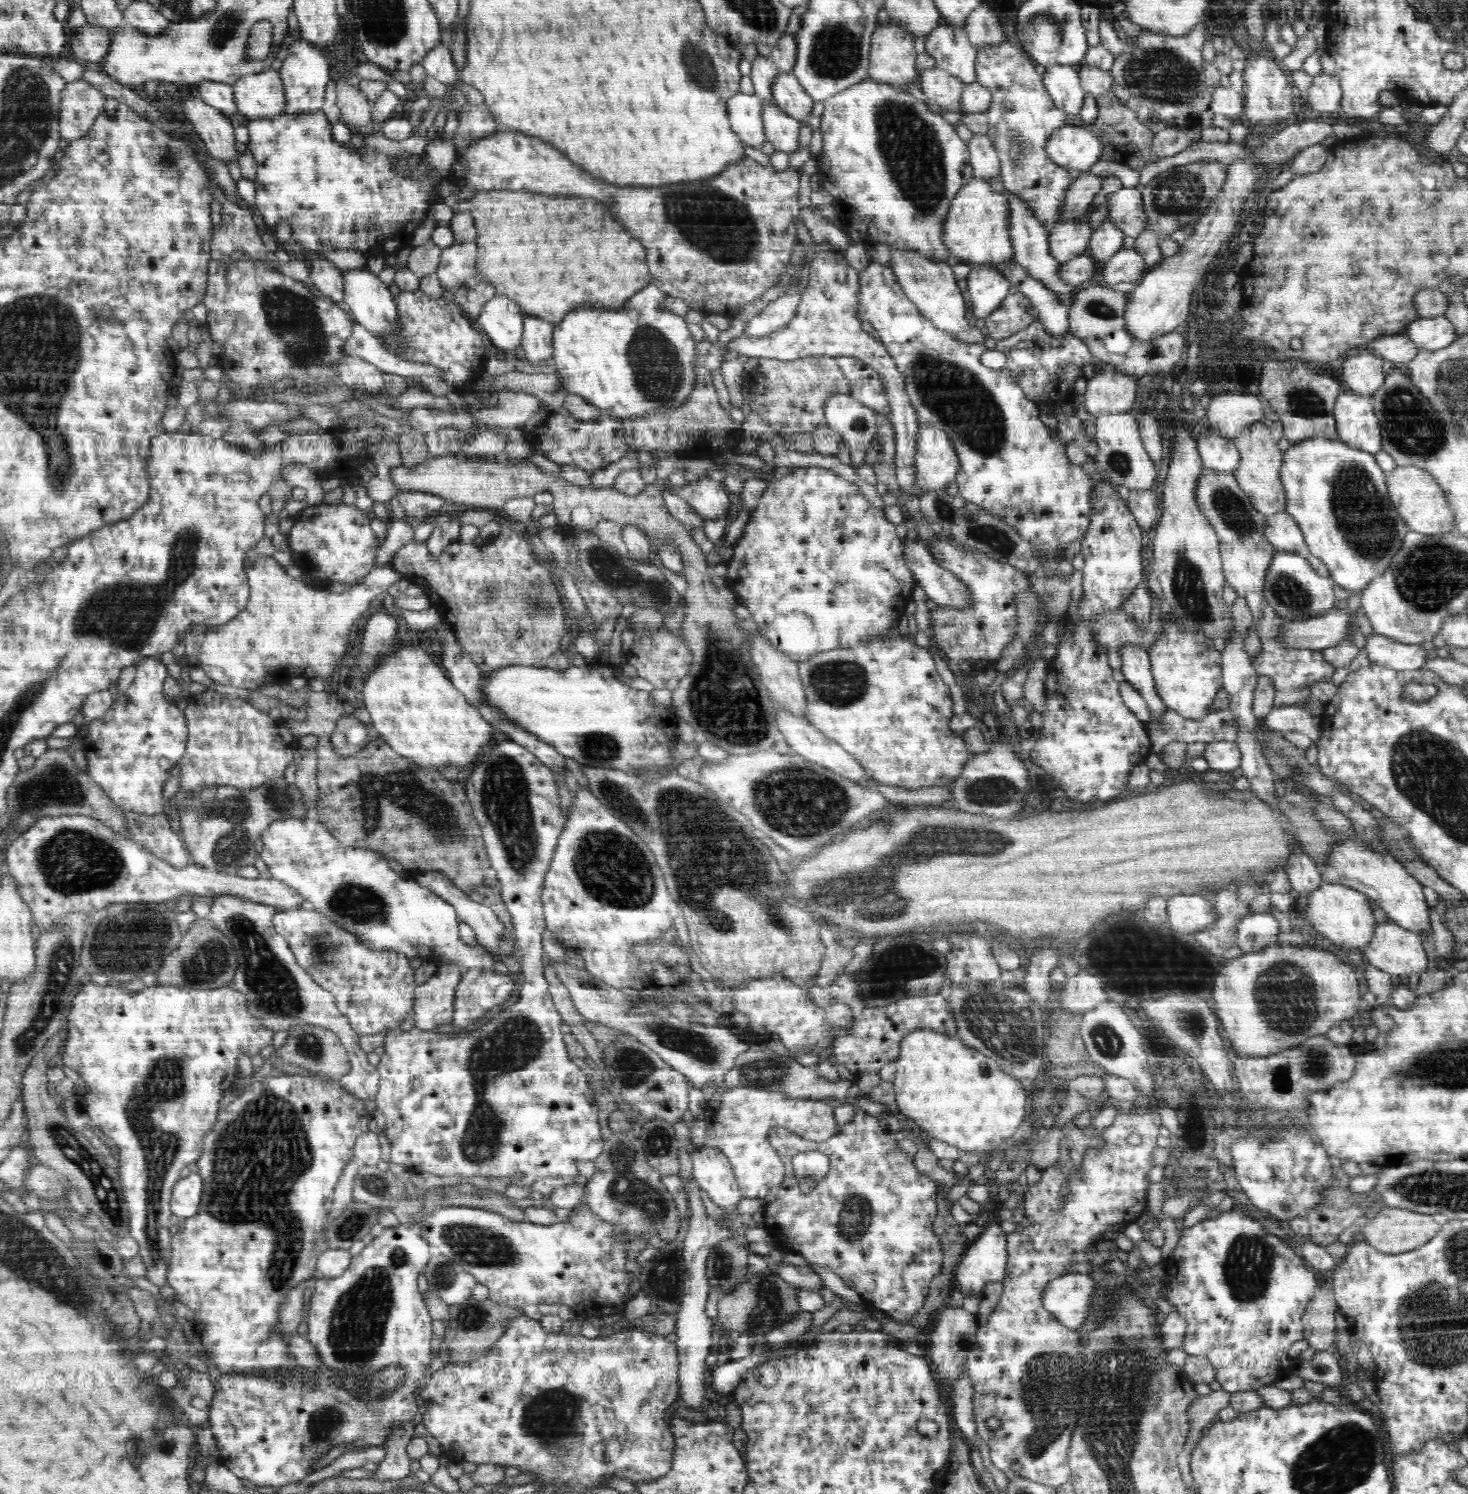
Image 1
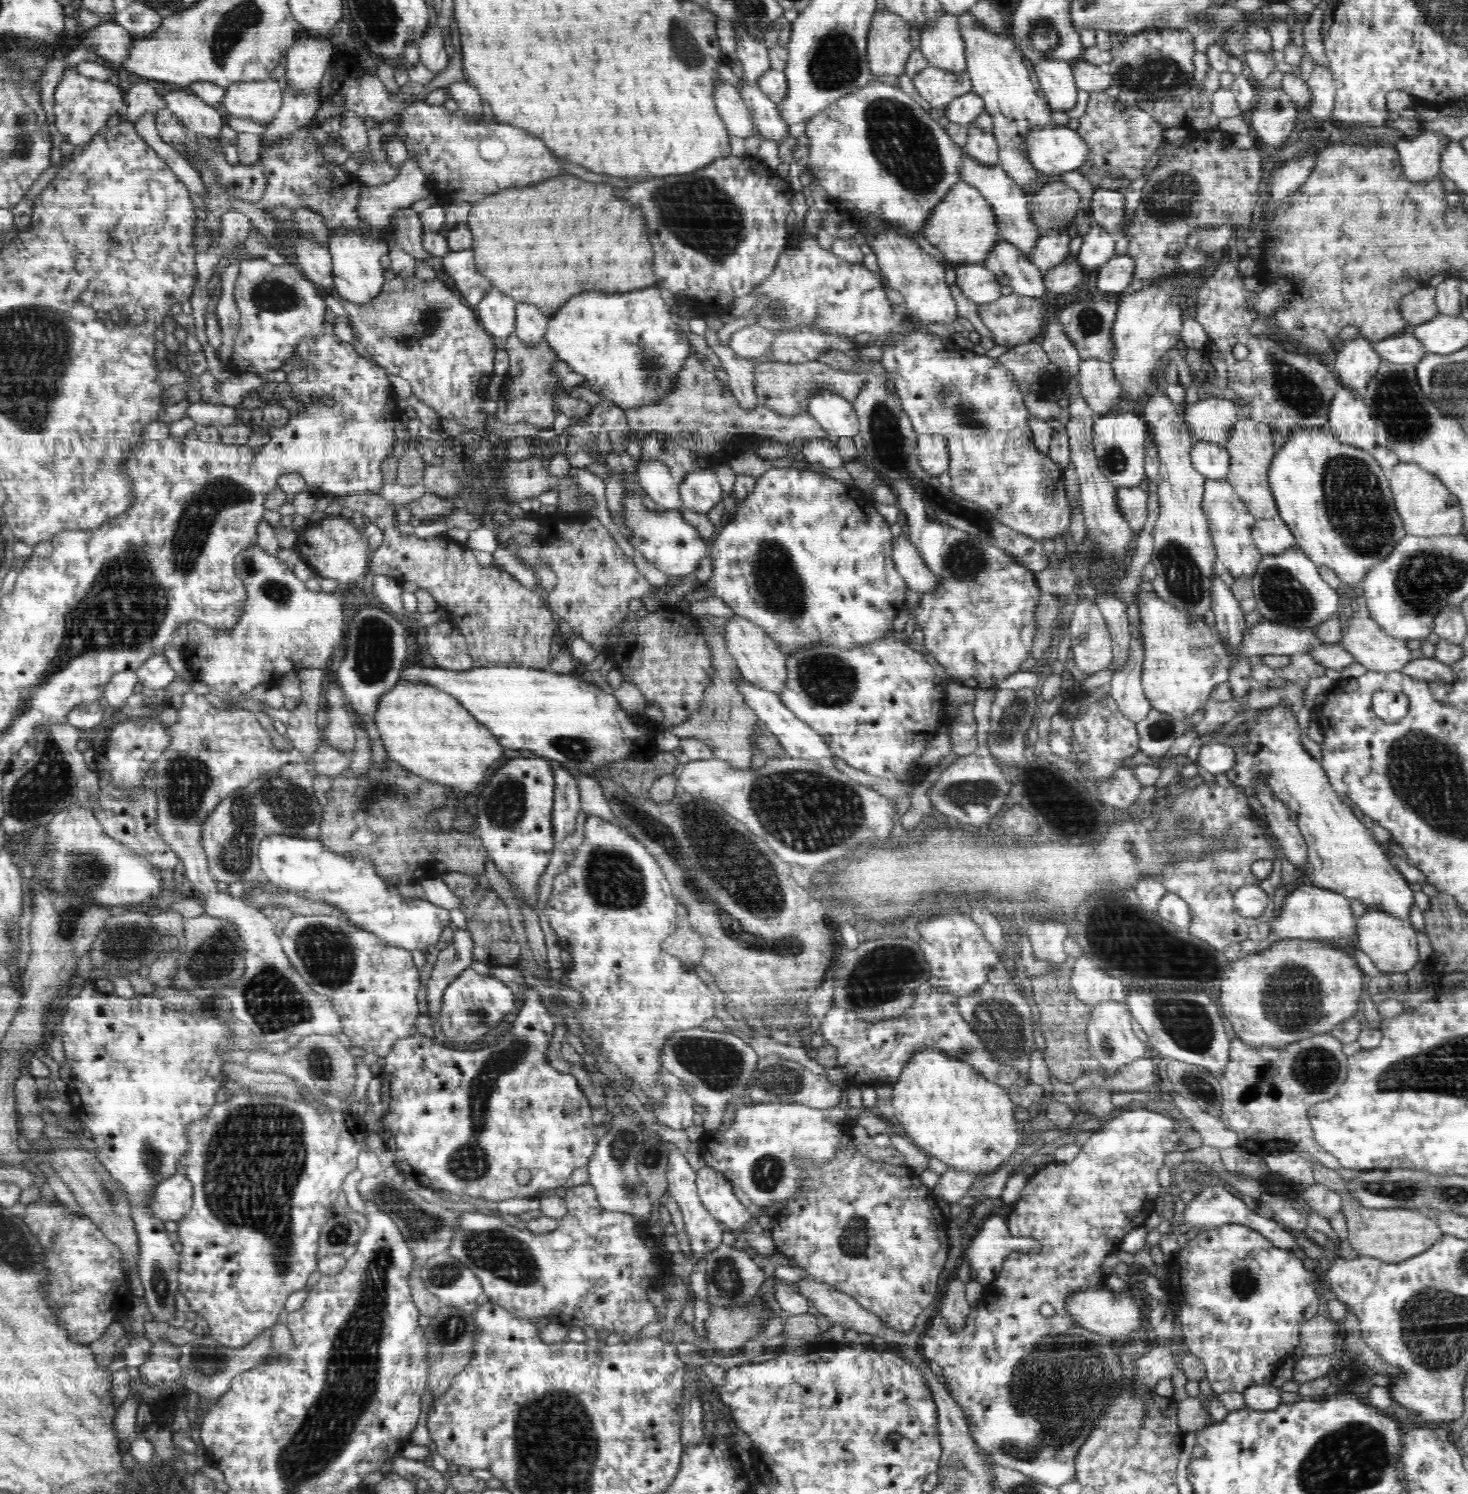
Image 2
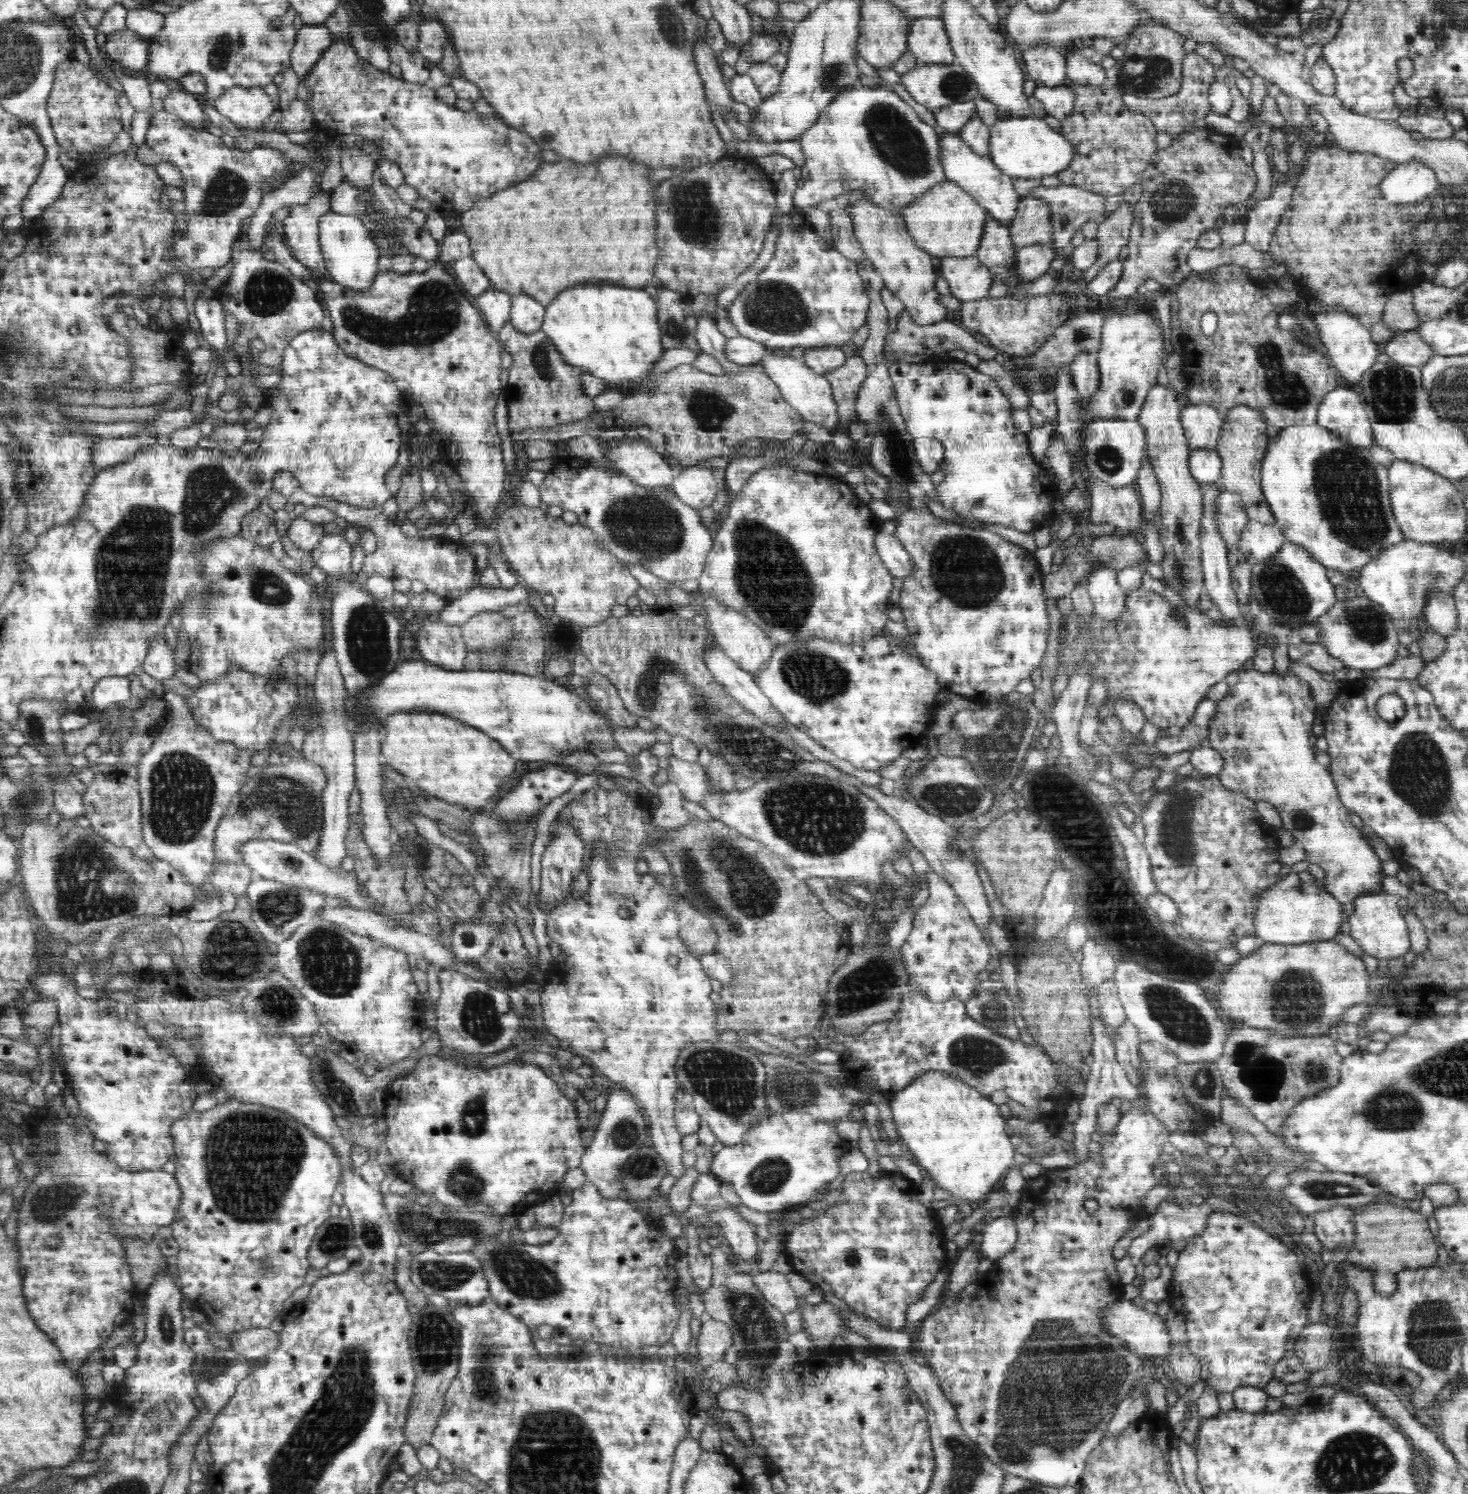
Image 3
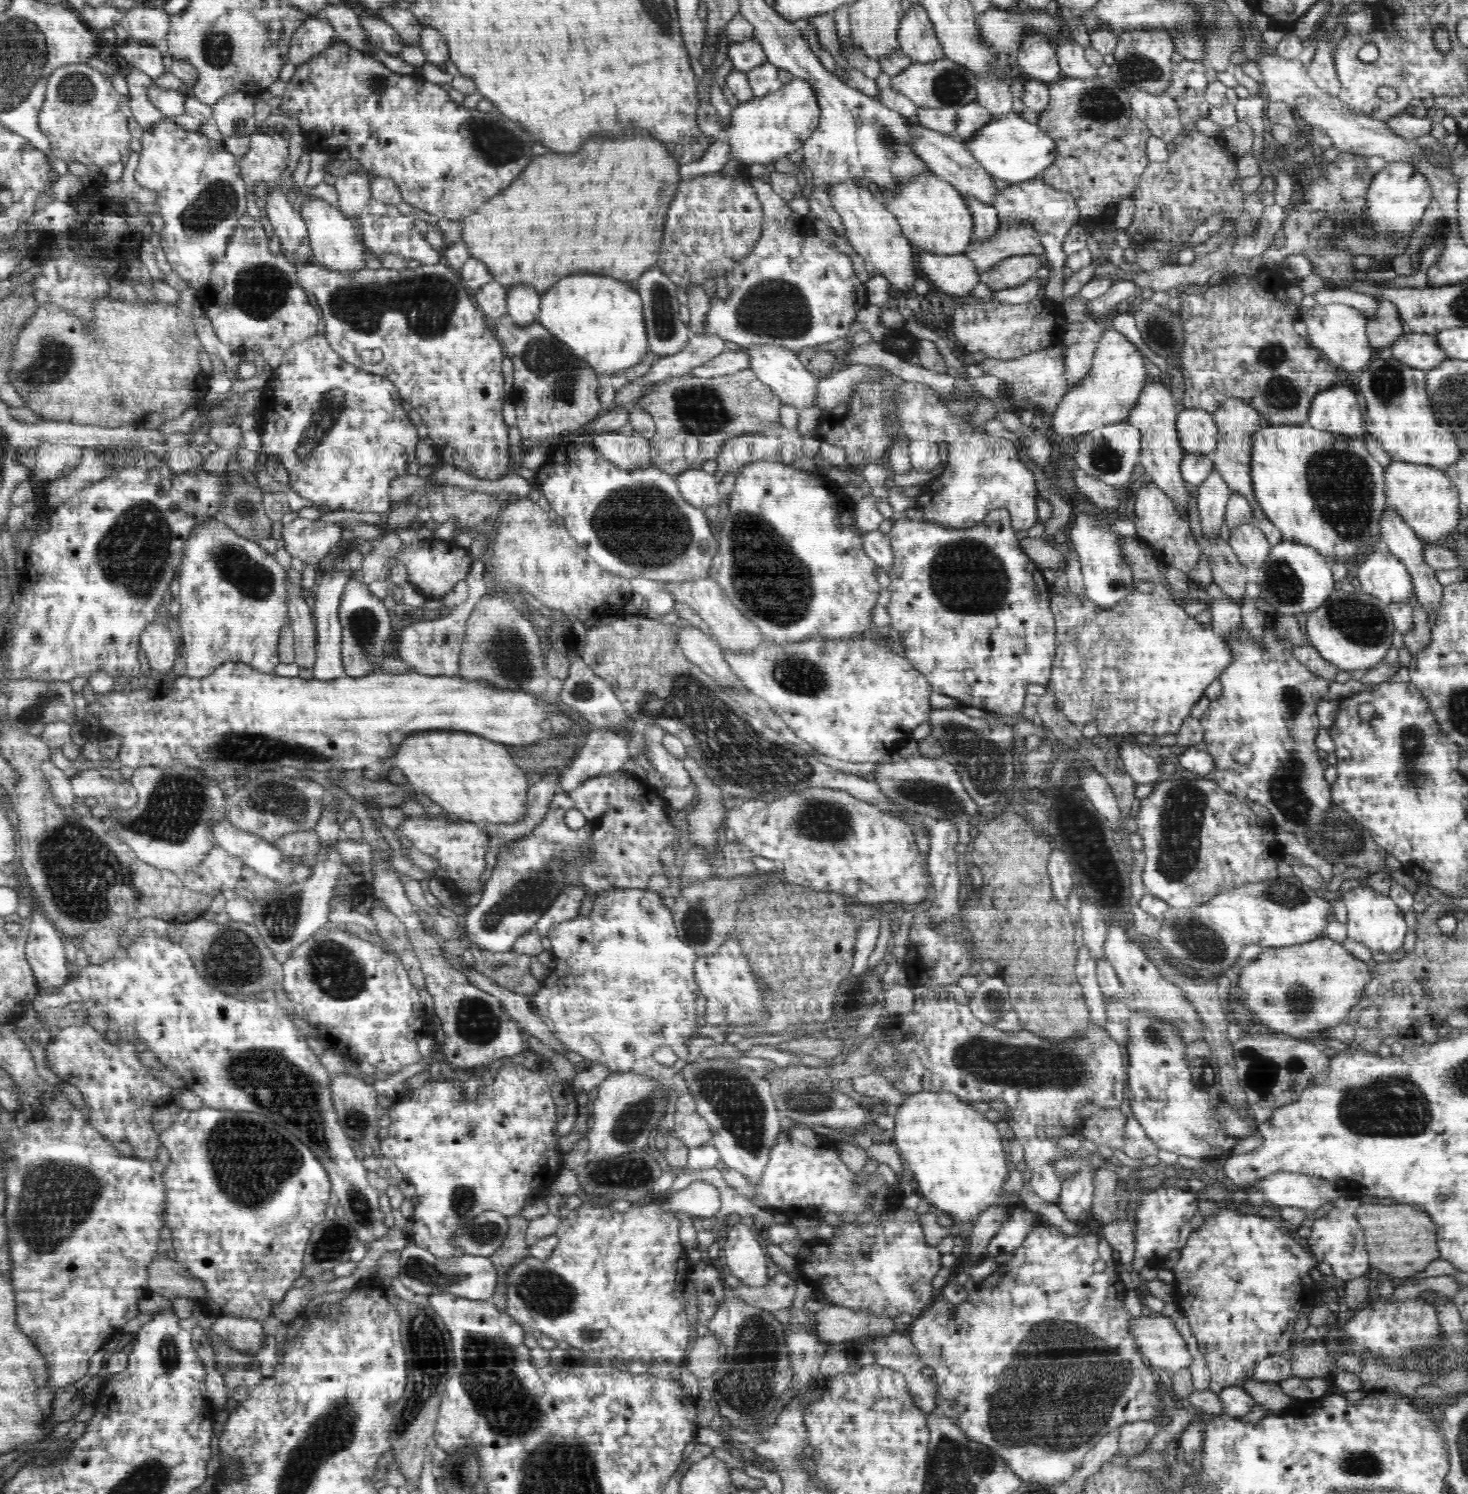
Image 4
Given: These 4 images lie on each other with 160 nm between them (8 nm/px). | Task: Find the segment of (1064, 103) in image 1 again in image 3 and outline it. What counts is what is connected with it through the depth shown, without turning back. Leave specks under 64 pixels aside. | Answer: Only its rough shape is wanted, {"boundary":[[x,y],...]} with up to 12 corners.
{"boundary":[[1059,46],[1025,50],[1027,79],[1047,87],[1068,83]]}

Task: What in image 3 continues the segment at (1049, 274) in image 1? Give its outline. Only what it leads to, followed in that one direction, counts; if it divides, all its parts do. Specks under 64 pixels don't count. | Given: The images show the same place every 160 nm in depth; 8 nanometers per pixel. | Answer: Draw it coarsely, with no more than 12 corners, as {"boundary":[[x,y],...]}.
{"boundary":[[958,134],[940,139],[946,179],[997,222],[1020,202],[1012,177],[975,154]]}

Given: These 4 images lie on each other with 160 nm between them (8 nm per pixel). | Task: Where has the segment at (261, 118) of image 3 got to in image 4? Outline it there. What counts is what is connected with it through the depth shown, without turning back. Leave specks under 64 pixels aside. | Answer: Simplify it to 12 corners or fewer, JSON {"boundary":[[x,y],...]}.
{"boundary":[[234,92],[211,106],[224,140],[250,136],[255,96]]}

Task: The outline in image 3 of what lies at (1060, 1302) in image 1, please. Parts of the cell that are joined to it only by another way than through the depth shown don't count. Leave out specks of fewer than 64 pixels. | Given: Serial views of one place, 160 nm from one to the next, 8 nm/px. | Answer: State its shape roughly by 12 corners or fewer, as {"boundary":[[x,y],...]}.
{"boundary":[[1120,1298],[1102,1310],[1108,1331],[1160,1362],[1172,1337],[1158,1313]]}

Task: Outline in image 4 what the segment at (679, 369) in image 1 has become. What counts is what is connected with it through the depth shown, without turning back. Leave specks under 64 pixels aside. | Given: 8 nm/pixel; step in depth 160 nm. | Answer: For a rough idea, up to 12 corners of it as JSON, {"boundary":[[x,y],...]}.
{"boundary":[[574,274],[537,321],[597,374],[649,350],[630,284]]}

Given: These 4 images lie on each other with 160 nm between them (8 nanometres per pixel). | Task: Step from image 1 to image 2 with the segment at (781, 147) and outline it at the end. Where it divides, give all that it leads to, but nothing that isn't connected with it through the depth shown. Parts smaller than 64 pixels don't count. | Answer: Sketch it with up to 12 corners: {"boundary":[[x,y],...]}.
{"boundary":[[744,80],[738,89],[755,130],[777,143],[789,124],[759,85]]}

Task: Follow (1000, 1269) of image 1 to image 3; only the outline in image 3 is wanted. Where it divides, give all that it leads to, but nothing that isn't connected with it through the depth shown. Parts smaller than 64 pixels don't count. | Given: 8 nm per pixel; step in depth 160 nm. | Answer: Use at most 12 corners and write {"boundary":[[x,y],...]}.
{"boundary":[[1015,1215],[981,1223],[983,1258],[997,1261],[1016,1245]]}

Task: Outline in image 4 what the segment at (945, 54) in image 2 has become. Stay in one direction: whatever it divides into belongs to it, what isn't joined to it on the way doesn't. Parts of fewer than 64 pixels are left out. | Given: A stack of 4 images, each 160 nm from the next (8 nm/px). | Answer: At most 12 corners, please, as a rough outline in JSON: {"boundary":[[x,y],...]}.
{"boundary":[[920,6],[900,19],[897,41],[914,64],[945,56]]}

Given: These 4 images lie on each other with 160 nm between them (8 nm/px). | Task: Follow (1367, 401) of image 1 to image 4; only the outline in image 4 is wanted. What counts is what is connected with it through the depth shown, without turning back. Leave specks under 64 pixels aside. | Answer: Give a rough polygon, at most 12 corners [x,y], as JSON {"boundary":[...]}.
{"boundary":[[1357,390],[1318,391],[1307,423],[1316,430],[1364,438]]}

